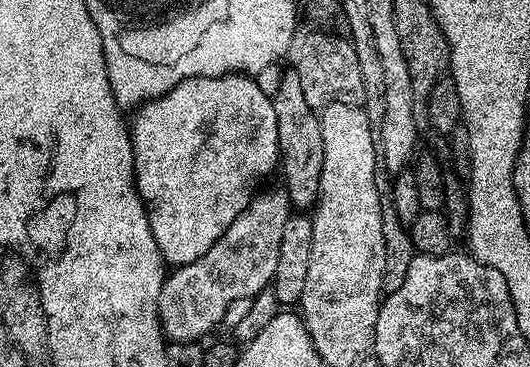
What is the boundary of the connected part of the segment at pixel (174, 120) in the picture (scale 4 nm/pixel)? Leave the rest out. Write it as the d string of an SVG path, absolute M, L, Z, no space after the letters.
M231 73L216 77L185 79L183 83L173 87L167 95L161 95L159 99L141 104L134 113L134 123L132 119L129 124L130 140L134 150L134 184L138 187L142 203L146 207L146 216L150 222L152 237L156 237L156 245L160 249L163 260L174 267L182 267L186 263L204 257L204 253L208 253L208 249L212 249L212 245L216 245L216 241L220 241L220 237L224 237L228 225L232 225L232 221L236 221L236 217L240 217L240 213L244 213L244 209L259 190L260 184L258 182L265 175L272 174L273 171L275 174L280 163L280 152L276 137L274 101L273 98L264 95L254 77L246 73Z

